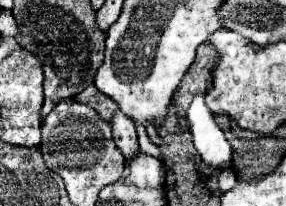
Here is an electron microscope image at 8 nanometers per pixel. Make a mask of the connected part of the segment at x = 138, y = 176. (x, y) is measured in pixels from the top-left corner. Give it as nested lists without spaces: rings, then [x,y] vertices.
[[[138,152],[136,158],[132,156],[132,160],[128,160],[128,174],[124,178],[128,186],[162,188],[164,180],[166,180],[166,170],[162,160],[144,152]]]

